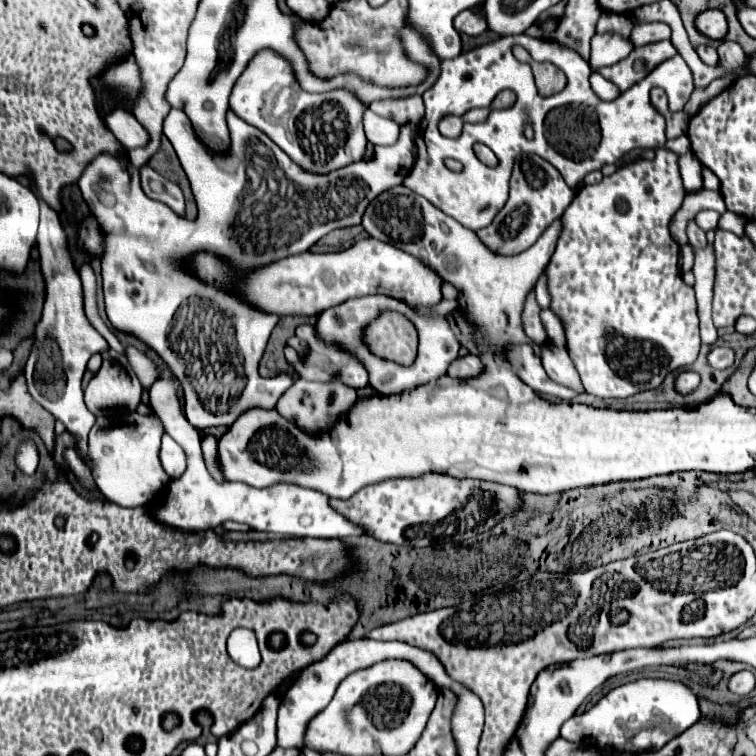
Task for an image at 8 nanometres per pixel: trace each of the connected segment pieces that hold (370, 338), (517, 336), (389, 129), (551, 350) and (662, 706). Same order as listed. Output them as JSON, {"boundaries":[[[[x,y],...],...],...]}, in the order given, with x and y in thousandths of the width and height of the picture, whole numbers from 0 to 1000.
{"boundaries":[[[[505,415],[487,431],[481,447],[489,463],[511,476],[542,484],[550,474],[553,444],[548,431],[532,415]]],[[[521,246],[497,259],[492,270],[487,270],[487,278],[479,288],[479,299],[492,315],[513,320],[556,341],[558,347],[571,352],[590,373],[608,381],[608,407],[624,415],[624,426],[632,431],[632,437],[640,437],[640,444],[648,447],[651,460],[661,463],[669,452],[701,452],[688,429],[690,402],[704,378],[709,376],[714,360],[725,352],[730,331],[735,331],[735,320],[743,304],[743,288],[738,288],[738,294],[730,294],[730,299],[725,299],[725,304],[712,315],[712,320],[693,331],[693,336],[661,339],[648,333],[635,320],[630,307],[614,302],[601,288],[590,286],[563,262],[548,257],[537,246]]],[[[484,146],[481,151],[481,172],[484,172],[484,183],[492,190],[503,190],[503,193],[519,193],[526,188],[529,180],[529,164],[524,164],[516,156],[500,153],[492,146]]],[[[722,455],[717,458],[720,463],[720,487],[725,492],[725,497],[733,505],[741,505],[743,511],[751,511],[757,516],[762,516],[765,521],[772,521],[772,511],[767,505],[767,497],[762,495],[762,487],[757,484],[757,474],[751,471],[746,458],[733,458],[733,455]]],[[[852,897],[841,902],[823,905],[820,910],[804,915],[794,931],[786,931],[770,947],[759,947],[746,955],[741,974],[757,981],[783,979],[791,987],[812,989],[817,995],[854,995],[870,992],[889,976],[899,974],[926,950],[923,923],[913,907],[892,899]]]]}

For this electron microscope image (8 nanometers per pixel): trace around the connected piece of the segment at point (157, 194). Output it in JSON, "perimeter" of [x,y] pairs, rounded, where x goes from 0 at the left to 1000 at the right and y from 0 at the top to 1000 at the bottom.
{"perimeter":[[[196,220],[185,222],[185,235],[188,235],[188,250],[196,261],[220,267],[238,286],[246,283],[243,259],[241,259],[241,251],[235,249],[235,243],[220,238],[217,233],[212,233],[209,228],[204,228]]]}

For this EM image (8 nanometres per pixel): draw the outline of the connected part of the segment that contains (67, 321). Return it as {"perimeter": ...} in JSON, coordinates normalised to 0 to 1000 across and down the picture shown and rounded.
{"perimeter":[[[40,235],[40,251],[50,259],[50,267],[53,267],[50,331],[53,331],[56,362],[61,368],[61,392],[58,392],[56,423],[48,431],[48,452],[45,452],[42,468],[37,474],[32,497],[34,497],[37,517],[45,529],[56,540],[61,540],[66,548],[71,548],[71,553],[79,556],[87,563],[87,569],[101,577],[101,582],[103,582],[101,598],[111,606],[111,611],[116,611],[114,582],[116,582],[119,566],[124,563],[124,550],[111,534],[108,497],[114,492],[114,481],[116,481],[119,471],[132,463],[143,463],[143,455],[119,431],[119,426],[111,415],[106,365],[90,336],[87,312],[79,299],[77,280],[53,262],[50,249],[42,235]]]}

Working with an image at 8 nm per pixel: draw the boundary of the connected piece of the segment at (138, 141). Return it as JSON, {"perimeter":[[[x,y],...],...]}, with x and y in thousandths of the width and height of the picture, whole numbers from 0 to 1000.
{"perimeter":[[[151,146],[140,156],[140,167],[143,167],[143,172],[148,172],[153,185],[161,188],[161,193],[167,198],[196,190],[196,175],[185,167],[185,161],[175,151],[169,153],[164,146]]]}

